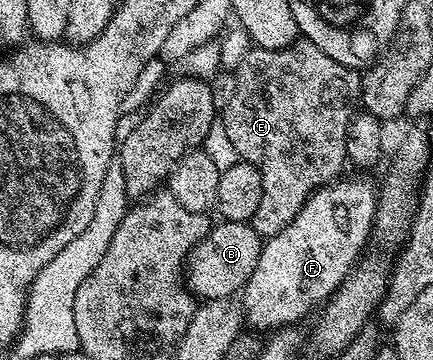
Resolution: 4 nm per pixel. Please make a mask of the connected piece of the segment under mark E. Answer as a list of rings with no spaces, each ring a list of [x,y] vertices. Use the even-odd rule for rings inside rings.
[[[301,37],[292,46],[275,51],[251,46],[233,75],[234,92],[226,108],[223,111],[221,108],[220,122],[236,148],[239,160],[252,165],[260,173],[262,196],[249,224],[258,235],[269,237],[280,233],[315,191],[335,182],[343,174],[342,166],[348,163],[346,134],[362,94],[362,75],[355,68],[332,61],[324,49],[316,49],[312,41]]]

